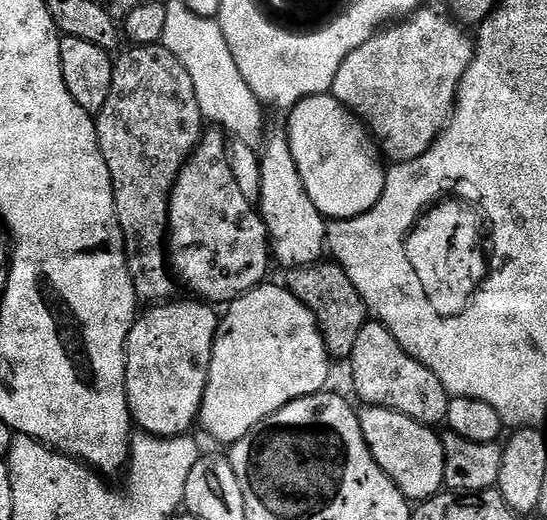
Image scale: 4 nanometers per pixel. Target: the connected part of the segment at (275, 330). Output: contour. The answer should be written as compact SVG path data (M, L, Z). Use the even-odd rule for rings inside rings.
M264 283L257 286L253 291L249 291L243 297L230 302L226 306L227 314L222 314L219 331L215 334L215 342L213 343L213 355L211 356L211 366L209 367L209 375L207 376L207 386L205 387L205 395L201 399L201 407L199 408L198 424L203 425L203 429L215 441L220 441L224 447L230 447L239 441L245 435L249 435L249 431L253 431L266 419L269 415L273 415L281 407L285 407L289 403L293 403L302 397L312 397L314 393L324 392L328 388L327 376L331 373L332 358L327 355L327 348L319 335L319 329L316 327L314 317L305 306L299 302L296 297L291 294L291 290L282 284L271 285L272 283Z

